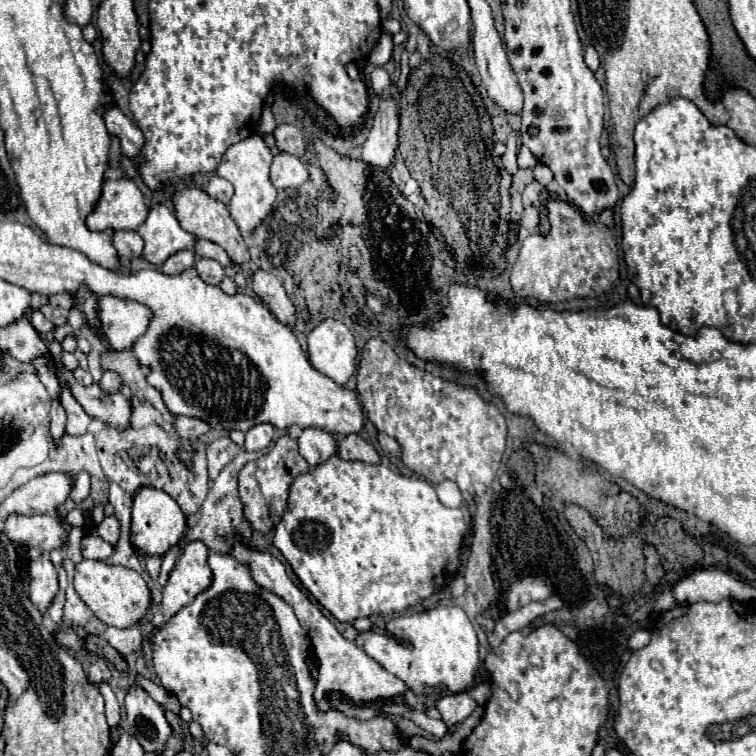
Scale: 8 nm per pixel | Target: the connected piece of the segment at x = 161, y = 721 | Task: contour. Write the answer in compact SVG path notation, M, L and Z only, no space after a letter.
M133 687L125 697L125 709L131 733L141 743L145 753L163 755L173 729L165 719L161 705L151 699L141 687Z

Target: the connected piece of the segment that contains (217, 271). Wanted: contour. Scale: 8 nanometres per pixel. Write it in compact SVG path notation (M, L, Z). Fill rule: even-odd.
M199 259L195 263L195 269L201 275L201 279L209 285L219 285L225 279L225 269L213 259Z

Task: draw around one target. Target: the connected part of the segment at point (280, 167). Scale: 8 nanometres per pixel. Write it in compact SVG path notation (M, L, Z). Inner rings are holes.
M277 153L271 165L271 183L277 189L287 189L287 187L299 187L305 183L309 177L309 167L303 163L297 155L291 153Z

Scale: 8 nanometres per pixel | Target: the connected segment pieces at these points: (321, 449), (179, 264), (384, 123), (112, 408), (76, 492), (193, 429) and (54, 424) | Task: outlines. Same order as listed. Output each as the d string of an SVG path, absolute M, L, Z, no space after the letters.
M307 427L307 429L303 429L303 433L301 433L301 437L297 441L299 441L299 453L301 453L301 457L311 467L327 461L337 451L335 439L325 429L319 429L319 427Z
M185 249L185 251L173 253L173 255L161 265L161 271L163 271L165 275L179 275L179 273L183 273L185 269L193 267L193 263L195 263L195 253Z
M389 95L379 101L379 109L373 119L373 127L363 145L361 159L389 169L393 155L397 151L397 131L399 131L399 109L395 99Z
M63 371L65 381L69 383L75 399L83 405L83 409L87 411L87 415L91 417L99 417L105 423L113 425L113 427L127 427L129 425L129 417L131 417L131 403L129 399L121 393L103 393L103 389L99 387L99 383L93 383L91 387L83 387L73 379L71 371Z
M75 477L75 485L71 489L71 499L75 503L81 503L89 495L89 477Z
M175 417L173 429L181 439L197 439L209 431L207 423L203 423L201 419L191 419L191 417Z
M55 399L51 403L50 434L53 435L53 439L59 439L63 433L65 433L65 411L61 403Z

